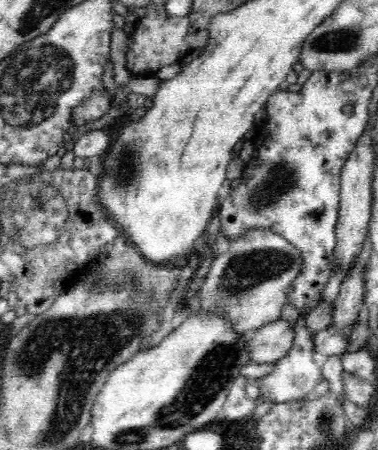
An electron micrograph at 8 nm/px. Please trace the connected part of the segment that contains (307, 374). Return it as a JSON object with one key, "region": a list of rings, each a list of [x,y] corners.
{"region":[[[303,309],[299,313],[299,321],[295,323],[295,343],[293,347],[289,349],[289,353],[277,361],[277,367],[275,367],[275,373],[273,375],[267,375],[265,379],[261,379],[257,385],[263,389],[263,399],[265,401],[275,401],[277,405],[279,403],[287,403],[287,401],[295,401],[295,399],[303,399],[303,397],[313,397],[313,391],[315,387],[321,383],[323,379],[323,369],[317,365],[315,361],[315,335],[311,333],[311,329],[307,327],[307,317],[313,309]]]}

